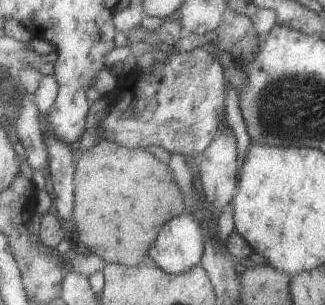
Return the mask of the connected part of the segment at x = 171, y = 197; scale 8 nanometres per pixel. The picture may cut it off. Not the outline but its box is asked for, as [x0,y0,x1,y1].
[75,140,188,267]

